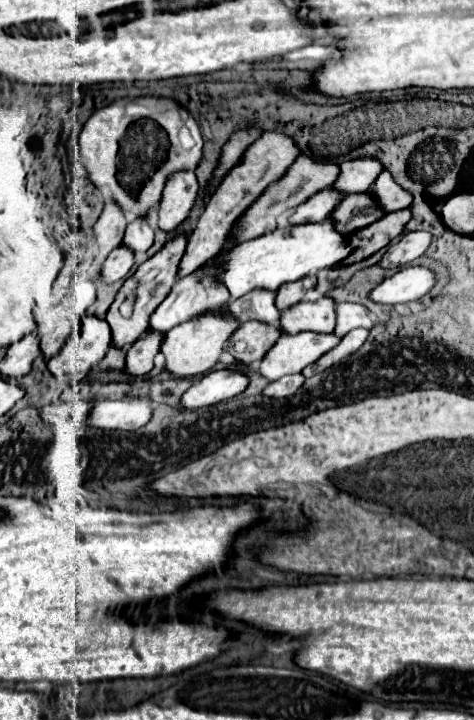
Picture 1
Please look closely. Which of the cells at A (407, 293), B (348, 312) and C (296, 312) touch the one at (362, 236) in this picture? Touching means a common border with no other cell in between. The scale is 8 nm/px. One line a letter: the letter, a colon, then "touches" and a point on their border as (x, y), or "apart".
A: apart
B: apart
C: apart

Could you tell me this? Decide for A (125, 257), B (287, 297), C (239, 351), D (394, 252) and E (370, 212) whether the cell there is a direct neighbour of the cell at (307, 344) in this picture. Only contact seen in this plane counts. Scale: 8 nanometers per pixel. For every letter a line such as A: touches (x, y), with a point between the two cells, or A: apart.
A: apart
B: apart
C: touches (271, 347)
D: apart
E: apart

